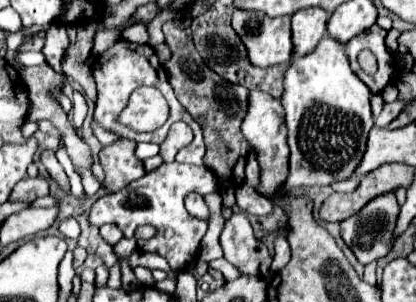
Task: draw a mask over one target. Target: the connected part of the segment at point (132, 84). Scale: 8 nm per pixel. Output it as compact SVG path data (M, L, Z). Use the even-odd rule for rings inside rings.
M119 39L111 49L107 49L103 55L99 55L93 63L93 77L95 77L95 83L97 83L97 103L95 103L95 121L105 129L105 131L111 131L122 138L130 139L131 141L149 141L149 143L157 143L161 145L167 137L167 131L169 131L171 125L175 121L185 121L187 125L191 125L193 129L193 140L190 144L182 148L182 153L177 153L175 161L178 163L187 163L191 165L203 165L203 157L205 155L206 147L203 140L203 133L201 127L193 121L193 117L185 111L185 107L177 101L169 81L167 81L167 73L163 69L163 65L159 63L155 51L149 47L149 45L133 45L129 41L123 41ZM141 85L149 85L149 87L157 87L161 89L161 93L165 95L167 103L169 103L169 119L165 121L165 125L162 125L153 131L153 133L135 133L132 129L119 124L117 121L119 114L128 104L129 95L141 87Z

